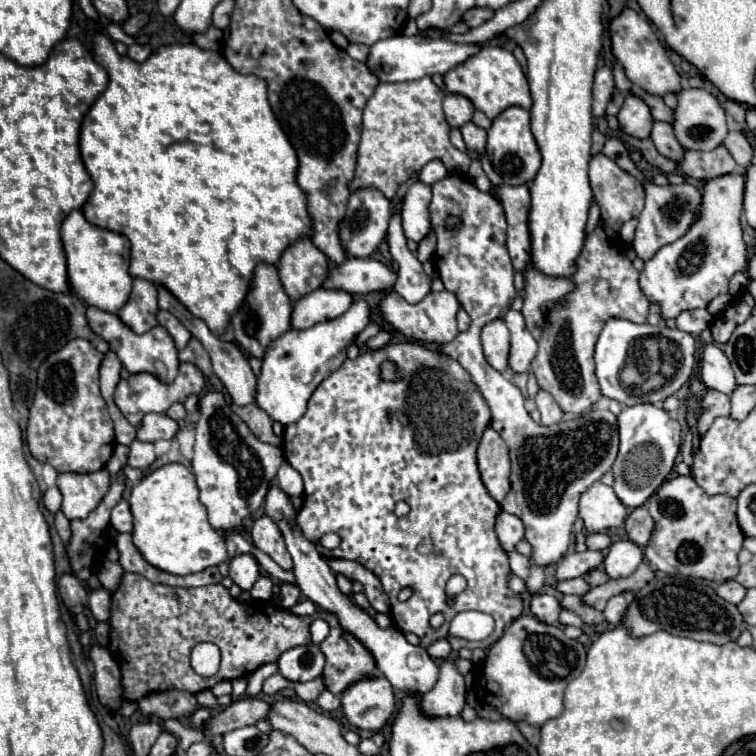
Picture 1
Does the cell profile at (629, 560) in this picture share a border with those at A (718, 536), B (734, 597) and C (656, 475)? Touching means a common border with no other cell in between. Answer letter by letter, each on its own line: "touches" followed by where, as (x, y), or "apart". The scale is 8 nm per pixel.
A: touches (643, 554)
B: apart
C: apart

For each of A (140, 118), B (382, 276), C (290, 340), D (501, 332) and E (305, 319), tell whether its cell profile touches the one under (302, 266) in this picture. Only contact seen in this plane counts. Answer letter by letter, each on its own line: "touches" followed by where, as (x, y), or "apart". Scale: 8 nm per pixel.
A: touches (290, 245)
B: touches (327, 275)
C: apart
D: apart
E: touches (308, 293)

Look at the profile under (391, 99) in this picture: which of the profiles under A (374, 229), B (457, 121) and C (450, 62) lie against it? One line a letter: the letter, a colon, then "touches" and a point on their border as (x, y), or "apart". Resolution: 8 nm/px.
A: touches (373, 186)
B: touches (444, 112)
C: touches (406, 80)

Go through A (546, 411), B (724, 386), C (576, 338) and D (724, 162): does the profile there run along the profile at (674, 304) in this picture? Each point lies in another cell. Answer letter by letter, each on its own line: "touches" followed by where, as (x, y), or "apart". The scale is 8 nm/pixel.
A: apart
B: apart
C: touches (641, 289)
D: touches (719, 175)

